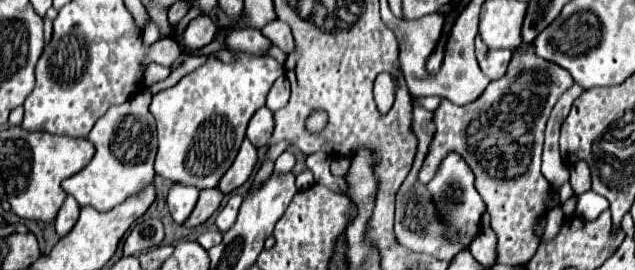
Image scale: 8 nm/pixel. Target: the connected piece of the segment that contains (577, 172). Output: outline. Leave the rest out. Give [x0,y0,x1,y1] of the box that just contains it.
[570,161,590,195]

